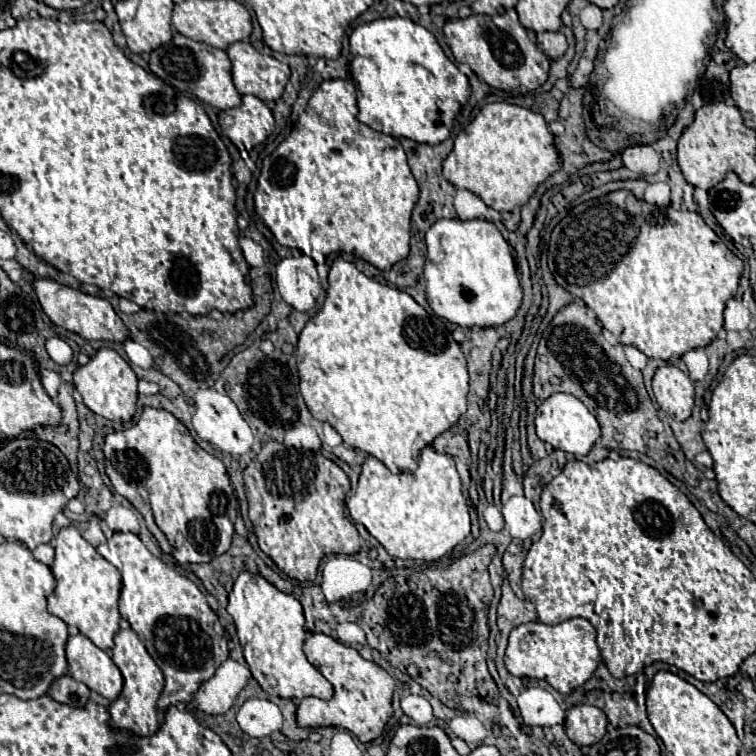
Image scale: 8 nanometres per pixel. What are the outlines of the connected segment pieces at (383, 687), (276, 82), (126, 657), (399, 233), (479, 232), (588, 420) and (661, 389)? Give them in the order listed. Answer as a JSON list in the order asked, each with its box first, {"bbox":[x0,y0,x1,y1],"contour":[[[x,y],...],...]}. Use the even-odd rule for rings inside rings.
[{"bbox":[297,634,396,744],"contour":[[[309,634],[309,638],[305,640],[305,656],[315,668],[321,670],[321,674],[329,682],[333,682],[335,694],[329,702],[313,696],[303,698],[297,708],[299,726],[345,728],[351,734],[355,734],[363,744],[381,736],[387,720],[393,716],[392,697],[396,688],[395,680],[375,662],[365,660],[355,648],[345,646],[327,634]]]},{"bbox":[227,42,289,102],"contour":[[[235,42],[227,50],[233,64],[233,84],[239,94],[261,96],[265,102],[281,98],[289,82],[289,66],[259,54],[249,42]]]},{"bbox":[109,628,165,736],"contour":[[[131,628],[119,630],[115,634],[113,662],[121,670],[125,684],[123,684],[119,698],[113,700],[109,706],[109,714],[111,714],[109,728],[127,730],[127,732],[137,734],[137,736],[153,736],[161,726],[159,724],[159,712],[157,712],[157,698],[161,696],[163,684],[165,684],[163,672],[159,670],[155,660],[145,650],[145,644],[139,640],[139,636]]]},{"bbox":[255,78,419,270],"contour":[[[337,78],[321,82],[293,132],[263,160],[255,192],[255,210],[281,246],[301,250],[317,264],[323,264],[323,258],[331,252],[347,252],[367,260],[379,270],[389,270],[409,254],[411,212],[419,198],[419,188],[409,170],[401,142],[357,120],[355,94],[353,80]]]},{"bbox":[425,218,523,328],"contour":[[[441,218],[437,220],[427,232],[425,232],[425,244],[427,244],[427,260],[425,260],[425,292],[427,302],[431,310],[447,318],[453,324],[459,324],[463,328],[473,326],[501,326],[507,320],[515,316],[515,312],[521,306],[523,290],[519,284],[519,276],[515,272],[515,262],[511,256],[511,248],[507,240],[501,236],[501,232],[495,228],[495,224],[487,220],[459,220],[459,218]]]},{"bbox":[535,394,601,456],"contour":[[[553,394],[549,396],[535,414],[535,426],[537,426],[537,436],[551,444],[557,450],[571,452],[575,456],[585,456],[593,448],[595,440],[601,436],[599,432],[599,422],[597,418],[587,410],[587,406],[577,400],[571,394]]]},{"bbox":[653,366,695,422],"contour":[[[659,366],[653,376],[653,394],[661,410],[683,422],[691,416],[695,390],[691,378],[677,366]]]}]

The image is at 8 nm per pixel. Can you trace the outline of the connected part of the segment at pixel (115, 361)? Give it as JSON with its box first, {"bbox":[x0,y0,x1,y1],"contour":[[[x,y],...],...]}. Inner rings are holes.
{"bbox":[73,348,137,422],"contour":[[[101,348],[85,366],[79,366],[73,372],[73,386],[83,396],[85,406],[107,420],[129,422],[135,414],[137,376],[131,366],[111,348]]]}

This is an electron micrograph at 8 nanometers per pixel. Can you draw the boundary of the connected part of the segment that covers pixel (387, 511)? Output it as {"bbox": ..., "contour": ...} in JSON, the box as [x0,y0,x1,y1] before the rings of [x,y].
{"bbox":[347,446,471,560],"contour":[[[431,446],[423,448],[415,472],[391,474],[375,456],[367,456],[359,474],[359,486],[347,500],[347,508],[351,518],[363,524],[391,556],[403,560],[439,560],[471,532],[455,460],[435,452]]]}

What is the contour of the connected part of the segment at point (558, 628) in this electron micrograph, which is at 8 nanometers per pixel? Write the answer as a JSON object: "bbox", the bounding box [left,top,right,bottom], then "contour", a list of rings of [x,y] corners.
{"bbox":[505,618,601,694],"contour":[[[571,618],[555,626],[547,626],[537,620],[521,624],[509,634],[505,650],[505,668],[513,676],[547,680],[561,694],[569,694],[583,686],[593,676],[599,660],[601,654],[595,642],[595,628],[585,618]]]}

